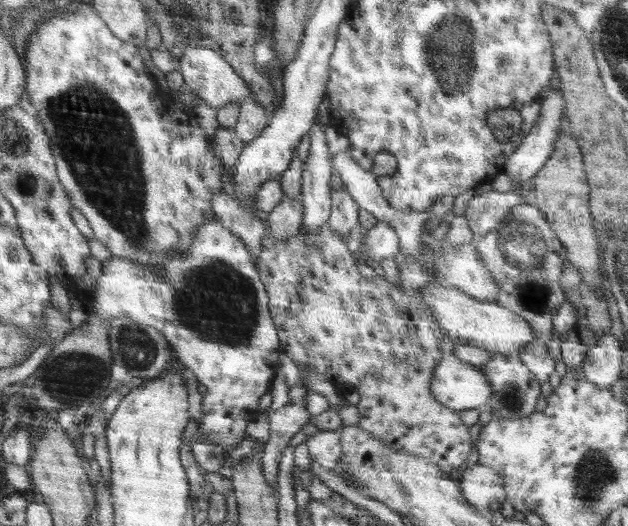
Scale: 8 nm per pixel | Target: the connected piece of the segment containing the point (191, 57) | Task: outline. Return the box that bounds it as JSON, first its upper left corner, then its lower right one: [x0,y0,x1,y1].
[179,46,251,108]

